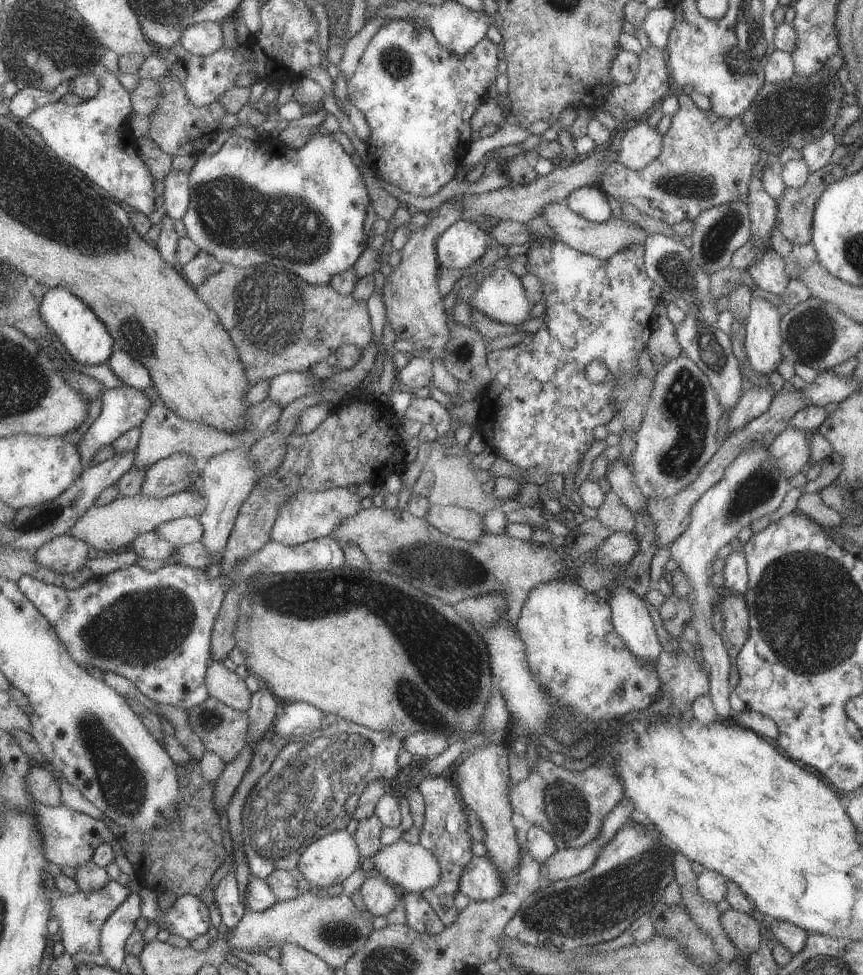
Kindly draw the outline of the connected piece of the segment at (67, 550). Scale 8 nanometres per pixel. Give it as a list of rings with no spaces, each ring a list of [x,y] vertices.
[[[66,532],[39,546],[34,556],[44,568],[70,574],[86,567],[89,547],[88,543]]]

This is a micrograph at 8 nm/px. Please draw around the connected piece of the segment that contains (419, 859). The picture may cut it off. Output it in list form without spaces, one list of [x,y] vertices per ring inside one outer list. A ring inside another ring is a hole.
[[[399,840],[373,855],[373,872],[382,875],[401,892],[420,893],[434,886],[442,874],[439,862],[420,843]]]

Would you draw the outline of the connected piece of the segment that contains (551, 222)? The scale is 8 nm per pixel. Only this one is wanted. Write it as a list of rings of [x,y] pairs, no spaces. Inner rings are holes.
[[[564,202],[547,204],[539,212],[539,215],[544,218],[546,224],[554,231],[560,241],[575,248],[578,252],[586,253],[602,260],[608,260],[615,252],[618,252],[626,245],[645,242],[646,231],[634,223],[620,219],[610,219],[605,223],[595,223],[572,212]]]

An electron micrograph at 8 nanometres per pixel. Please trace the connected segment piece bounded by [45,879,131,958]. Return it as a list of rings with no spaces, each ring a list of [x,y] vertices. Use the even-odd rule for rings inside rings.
[[[110,879],[109,883],[103,887],[90,892],[78,889],[76,892],[66,894],[58,889],[47,888],[45,893],[51,906],[49,918],[56,918],[59,921],[59,931],[62,934],[61,941],[65,946],[65,954],[72,958],[76,957],[78,952],[92,952],[92,954],[101,952],[100,935],[104,923],[131,895],[126,885],[122,885],[114,879]]]

